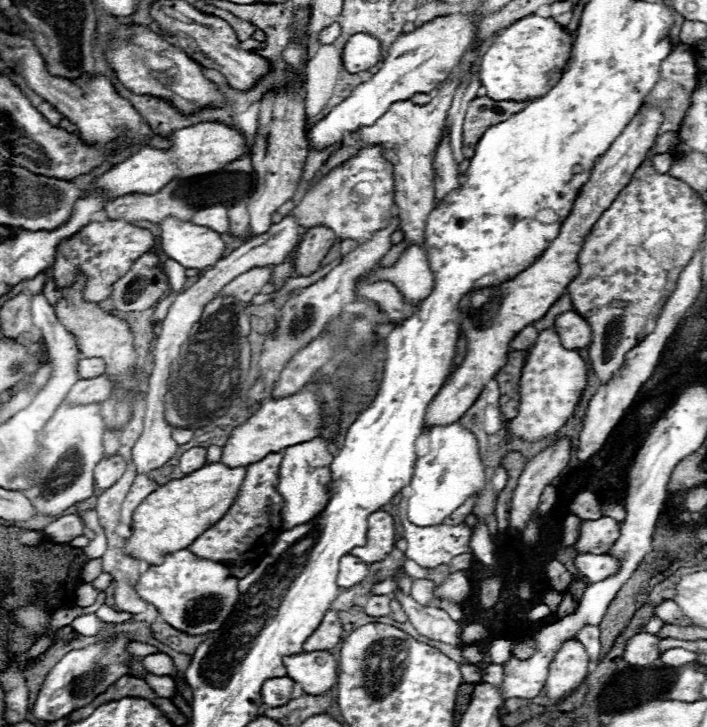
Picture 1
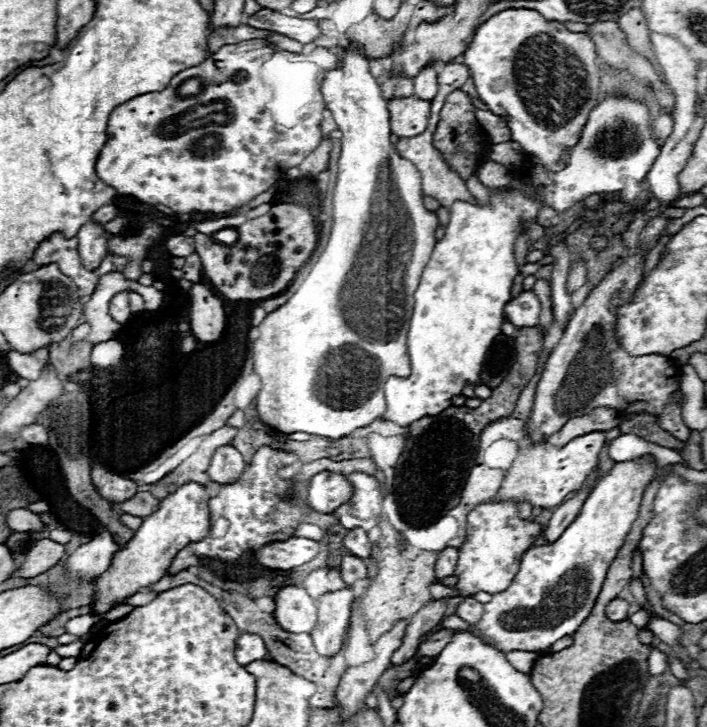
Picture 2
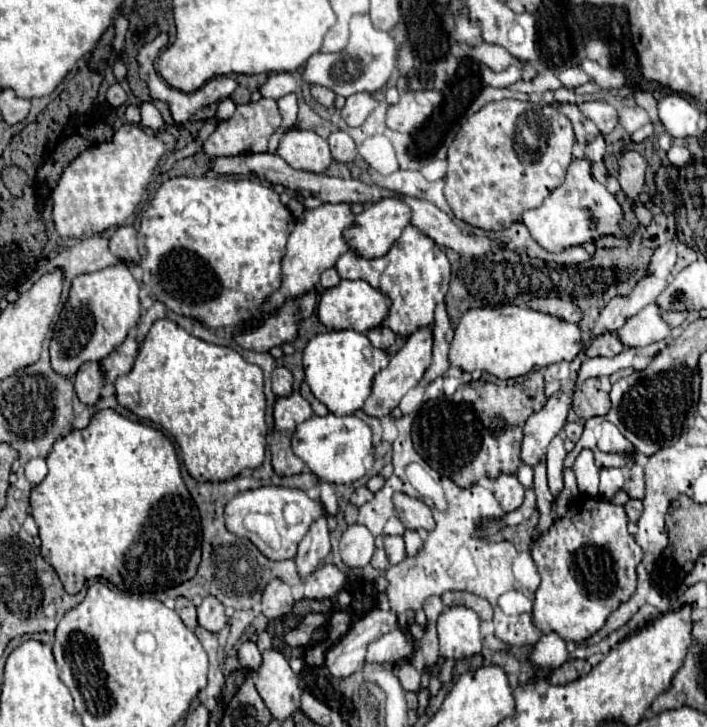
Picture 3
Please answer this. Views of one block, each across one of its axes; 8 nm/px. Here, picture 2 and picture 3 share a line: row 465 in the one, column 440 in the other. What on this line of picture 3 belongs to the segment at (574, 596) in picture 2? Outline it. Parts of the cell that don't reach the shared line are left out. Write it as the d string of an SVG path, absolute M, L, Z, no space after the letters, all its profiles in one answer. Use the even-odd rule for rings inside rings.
M452 606L438 618L440 656L450 660L472 658L482 652L480 618L466 606Z

